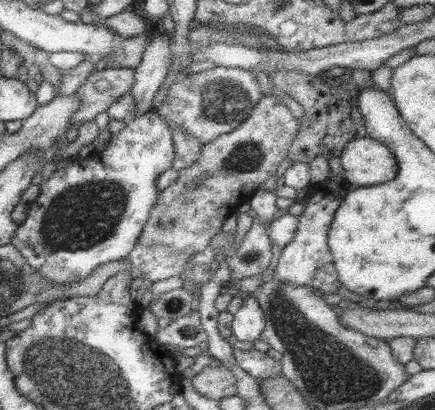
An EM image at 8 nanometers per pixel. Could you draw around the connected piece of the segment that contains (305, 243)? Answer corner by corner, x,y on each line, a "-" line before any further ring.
328,173
326,178
316,184
316,187
305,193
303,210
298,218
294,235
286,245
283,245
281,254
274,270
274,280
280,283
303,285
319,289
323,296
336,293
336,287
341,283
337,278
337,271
333,264
333,257
327,246
327,233
330,222
342,198
356,186
348,183
343,176

